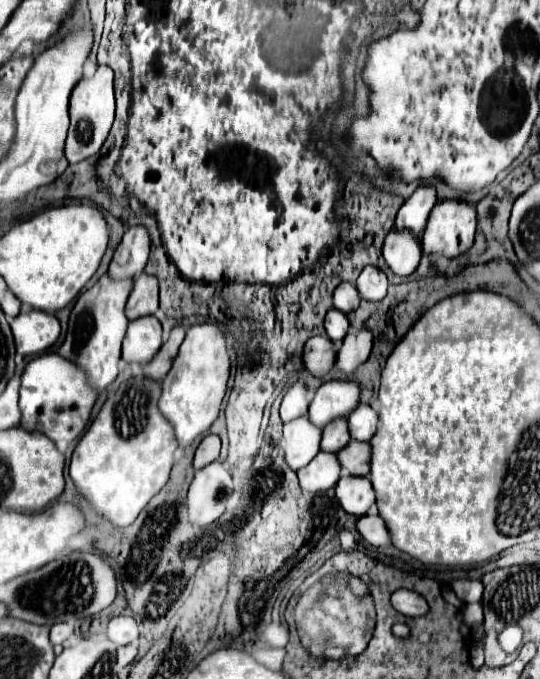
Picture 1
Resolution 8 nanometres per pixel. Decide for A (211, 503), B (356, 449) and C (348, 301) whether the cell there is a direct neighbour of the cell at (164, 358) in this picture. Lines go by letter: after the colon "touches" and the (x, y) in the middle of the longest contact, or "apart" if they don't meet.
A: apart
B: apart
C: apart

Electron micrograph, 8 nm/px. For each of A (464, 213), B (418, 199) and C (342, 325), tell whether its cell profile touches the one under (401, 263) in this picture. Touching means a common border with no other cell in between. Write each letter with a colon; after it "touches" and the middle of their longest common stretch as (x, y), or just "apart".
A: touches (420, 245)
B: touches (406, 233)
C: apart

